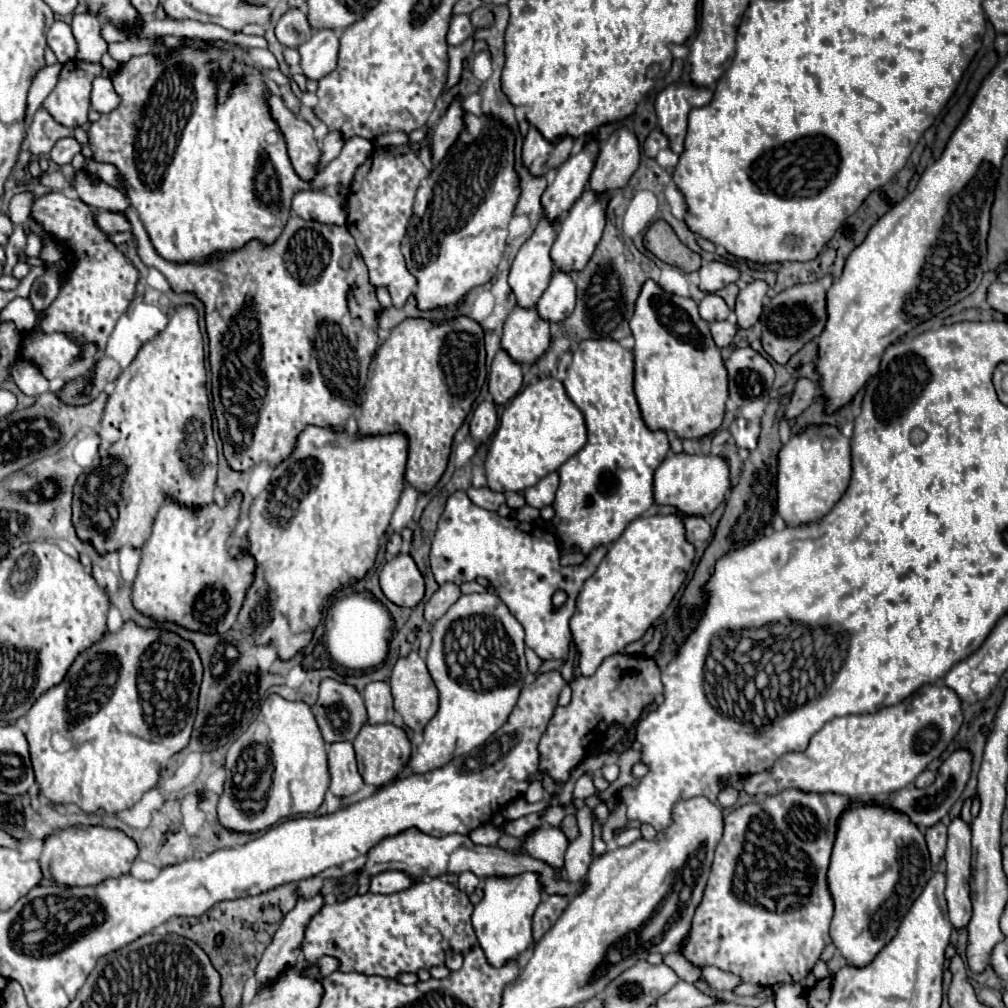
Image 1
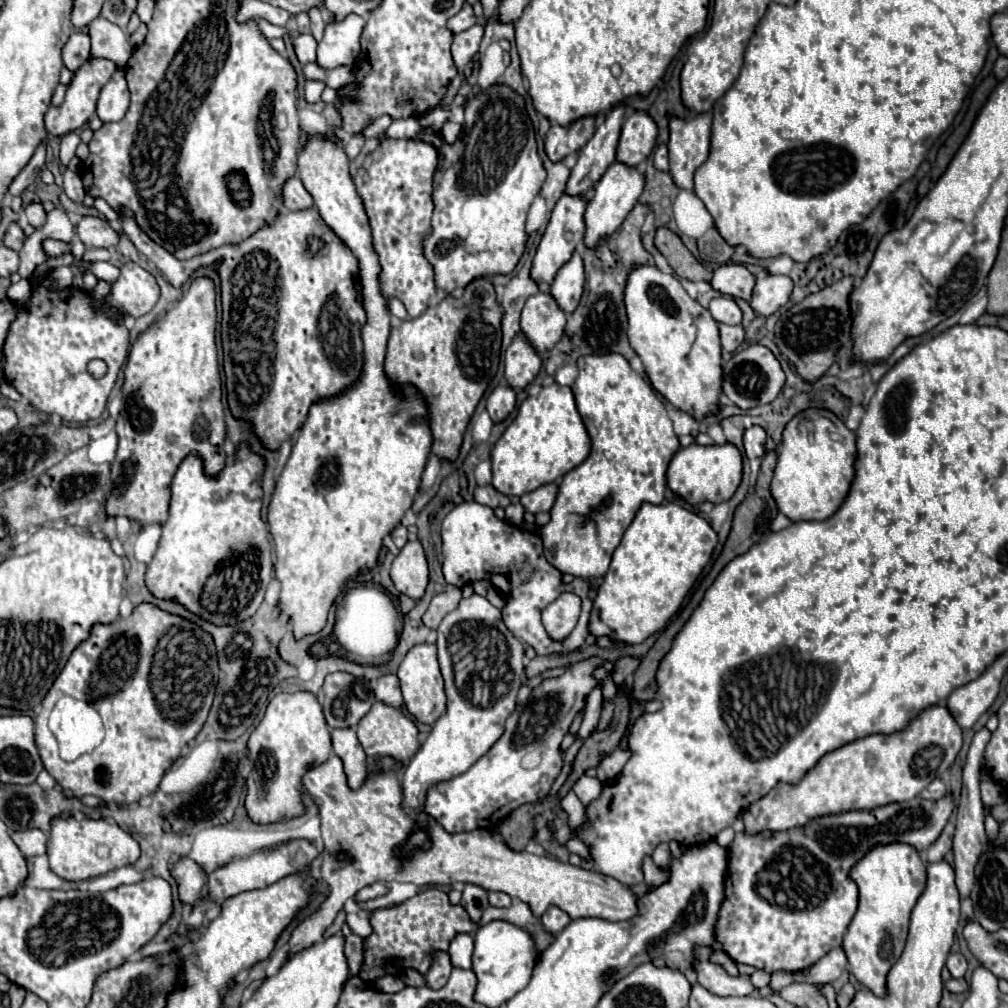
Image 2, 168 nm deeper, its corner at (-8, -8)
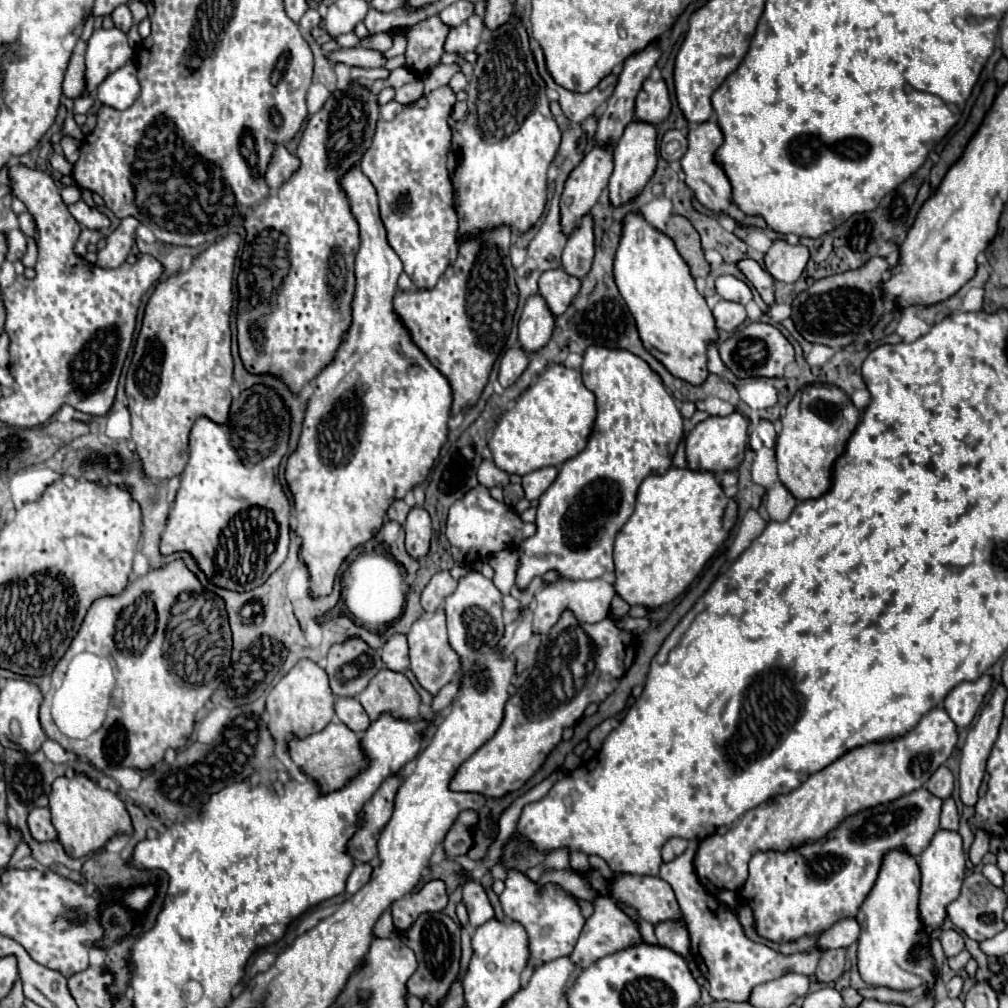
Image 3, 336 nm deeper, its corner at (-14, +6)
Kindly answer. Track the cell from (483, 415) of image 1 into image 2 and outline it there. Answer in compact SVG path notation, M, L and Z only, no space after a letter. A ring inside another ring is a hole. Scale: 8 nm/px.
M498 385L486 401L486 411L490 413L490 419L494 423L500 423L510 415L510 411L514 409L514 403L516 403L516 391L506 385Z

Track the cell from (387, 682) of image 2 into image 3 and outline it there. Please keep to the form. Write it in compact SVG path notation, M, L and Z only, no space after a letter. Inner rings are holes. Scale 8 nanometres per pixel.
M396 633L392 635L384 647L380 649L382 661L388 669L392 671L404 671L408 669L408 643L406 643L406 635Z

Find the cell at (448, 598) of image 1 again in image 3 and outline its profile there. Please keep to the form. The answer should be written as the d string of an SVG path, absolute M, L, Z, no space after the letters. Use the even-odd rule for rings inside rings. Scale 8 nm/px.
M448 571L436 573L436 575L428 581L428 585L424 587L422 597L420 597L424 611L426 611L426 613L434 613L434 611L444 603L444 599L456 589L456 585L458 585L458 583L452 579L452 575L450 575Z

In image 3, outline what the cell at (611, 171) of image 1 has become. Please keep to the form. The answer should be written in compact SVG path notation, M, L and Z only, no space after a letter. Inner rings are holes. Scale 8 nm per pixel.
M646 79L636 97L636 117L648 123L660 123L670 115L670 97L664 79Z

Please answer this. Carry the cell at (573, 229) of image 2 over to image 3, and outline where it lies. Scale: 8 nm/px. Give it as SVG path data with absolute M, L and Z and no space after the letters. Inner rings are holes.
M608 143L604 147L600 145L594 145L586 155L584 159L580 161L580 165L570 173L566 185L564 185L564 193L562 193L562 199L560 199L560 209L562 209L562 225L564 225L564 231L566 233L572 233L574 225L578 223L578 219L586 213L590 213L590 209L596 205L596 201L600 199L602 191L608 187L608 179L612 175L612 167L614 167L614 161L612 161L612 149L614 145Z

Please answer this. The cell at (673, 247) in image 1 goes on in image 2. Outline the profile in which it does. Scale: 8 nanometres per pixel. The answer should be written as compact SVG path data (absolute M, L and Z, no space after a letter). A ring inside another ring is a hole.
M660 227L656 231L654 245L666 257L666 261L670 263L670 267L676 271L678 277L684 277L690 281L710 281L712 279L712 273L706 271L706 267L684 247L684 243L674 231Z

